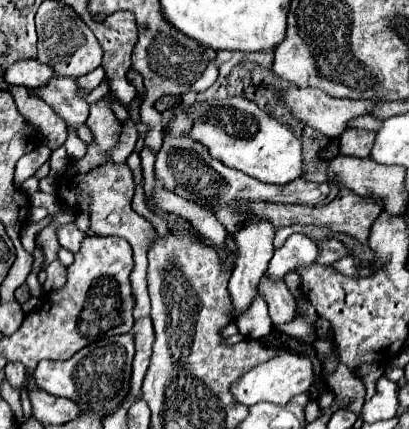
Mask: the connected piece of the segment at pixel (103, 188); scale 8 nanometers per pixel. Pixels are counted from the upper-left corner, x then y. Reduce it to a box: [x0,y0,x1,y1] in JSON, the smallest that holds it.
[56,96,156,318]

